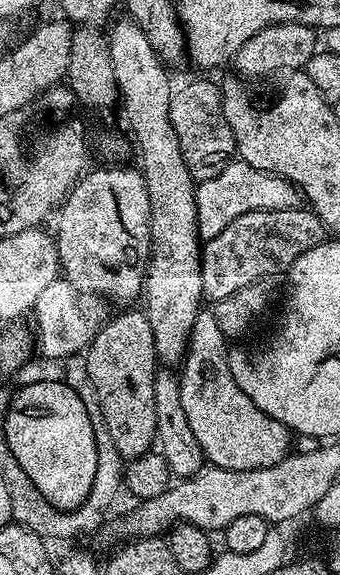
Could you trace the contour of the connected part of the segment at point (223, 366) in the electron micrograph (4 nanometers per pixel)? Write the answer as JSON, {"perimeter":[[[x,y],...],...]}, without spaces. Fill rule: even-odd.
{"perimeter":[[[213,312],[198,313],[193,334],[189,336],[189,351],[179,369],[183,412],[187,414],[187,423],[191,423],[191,431],[195,434],[195,439],[199,439],[199,447],[205,452],[205,460],[210,466],[231,471],[251,471],[271,467],[290,456],[291,430],[283,423],[271,419],[271,415],[259,411],[259,407],[255,407],[255,403],[251,403],[251,399],[247,399],[247,395],[239,391],[235,375],[231,375],[229,350],[226,335],[219,327]]]}

